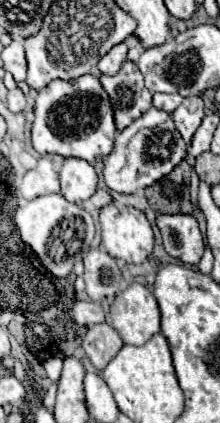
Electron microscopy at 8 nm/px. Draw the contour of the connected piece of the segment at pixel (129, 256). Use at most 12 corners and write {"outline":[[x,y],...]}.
{"outline":[[134,206],[100,210],[102,246],[116,260],[142,264],[152,226]]}

